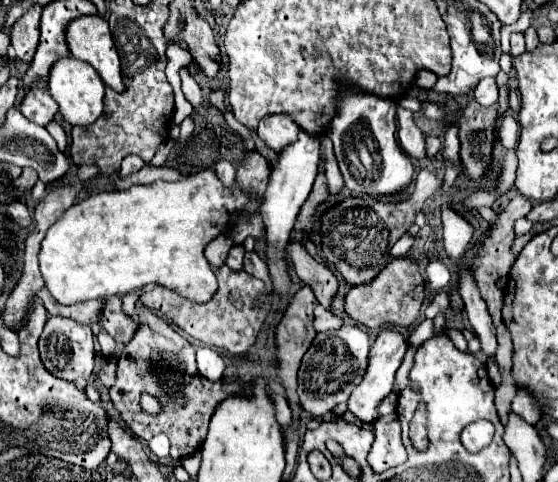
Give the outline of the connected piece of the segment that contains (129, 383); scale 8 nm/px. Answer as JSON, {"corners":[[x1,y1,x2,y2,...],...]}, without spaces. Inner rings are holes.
{"corners":[[142,310,140,316,140,328,136,336,130,340,130,344,124,346,120,358,118,358,118,372,116,372,116,384,110,388,110,398,120,412,120,418,128,424,130,432,138,436,140,440,150,440,150,434,166,434,172,444,170,456,174,460,180,460,184,456,194,454,202,440,206,438,210,416,214,414,214,408,230,394,246,392,250,394,250,384,246,382,234,382,234,384,216,384,206,378,200,378,196,360,194,360,194,346,182,338,178,332,174,332,164,318,156,316,150,310],[140,392,154,392,164,404,164,410,158,416,148,416,138,400]]}

